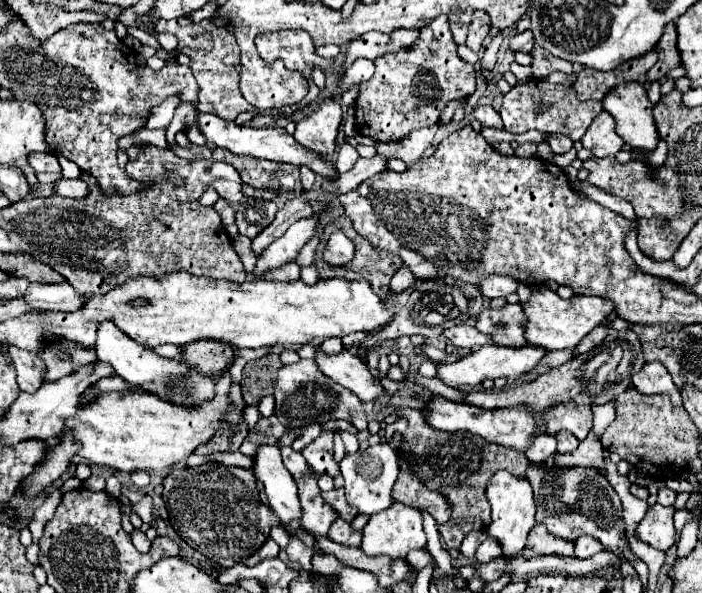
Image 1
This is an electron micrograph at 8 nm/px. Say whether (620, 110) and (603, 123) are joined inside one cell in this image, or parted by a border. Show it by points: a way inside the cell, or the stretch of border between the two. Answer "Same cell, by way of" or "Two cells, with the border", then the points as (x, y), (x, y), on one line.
Two cells, with the border (603, 110), (607, 111), (607, 113), (610, 113), (611, 117), (613, 117), (613, 119), (615, 120), (617, 133), (623, 138), (625, 144)

